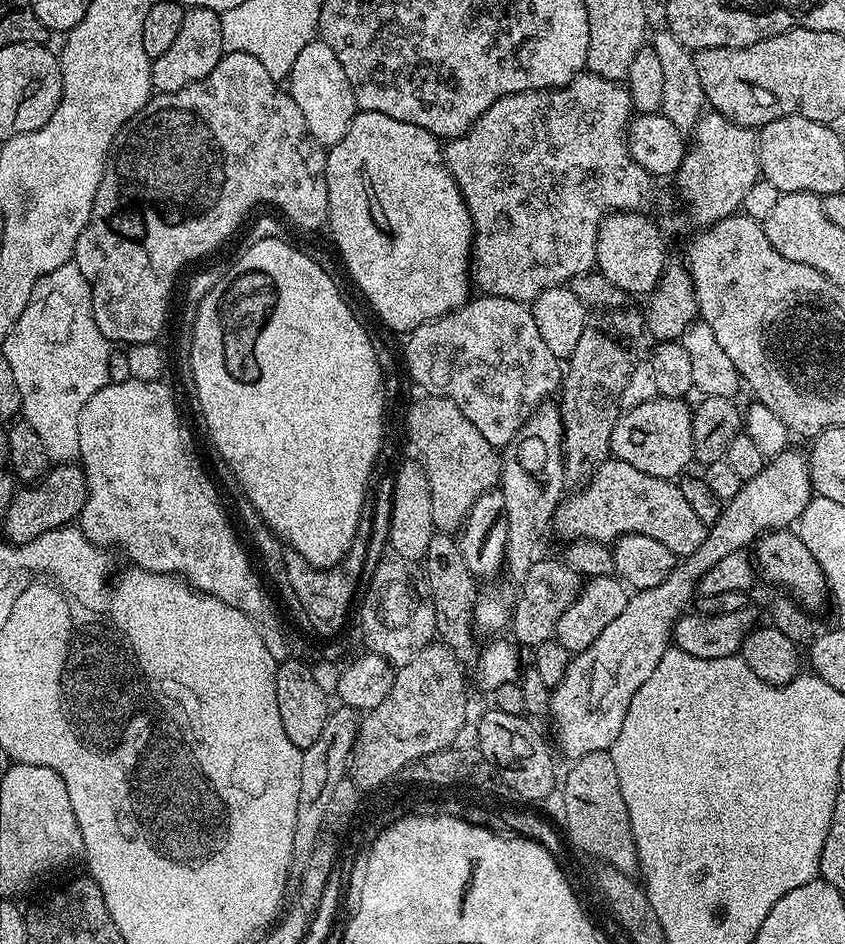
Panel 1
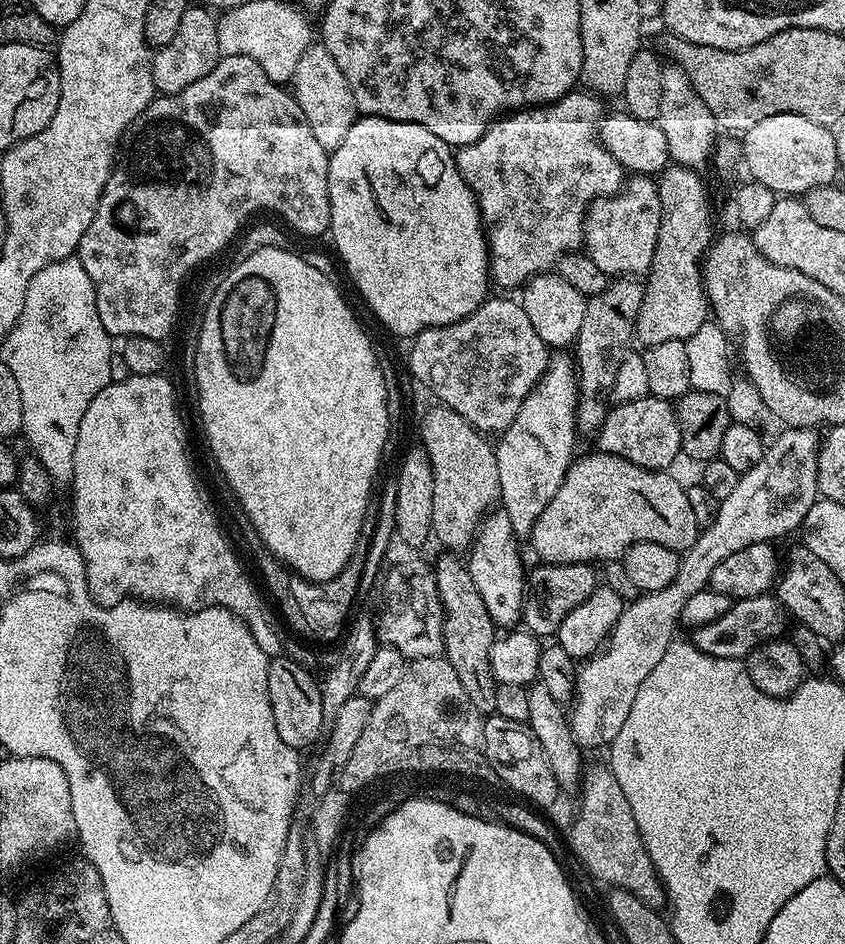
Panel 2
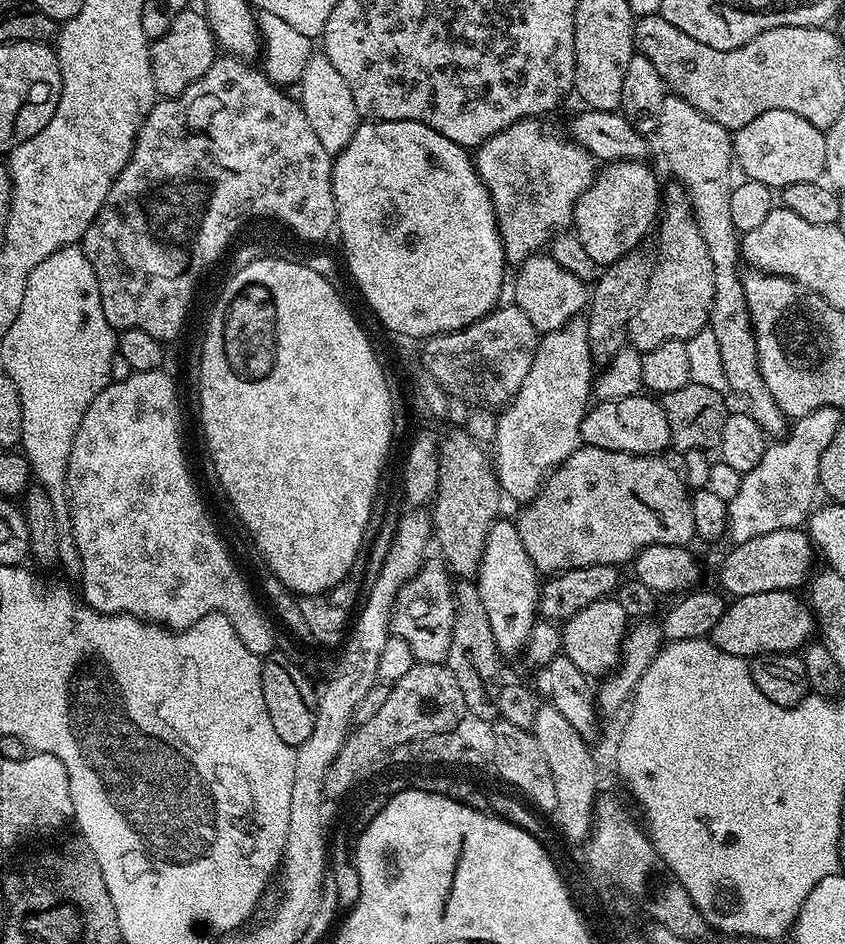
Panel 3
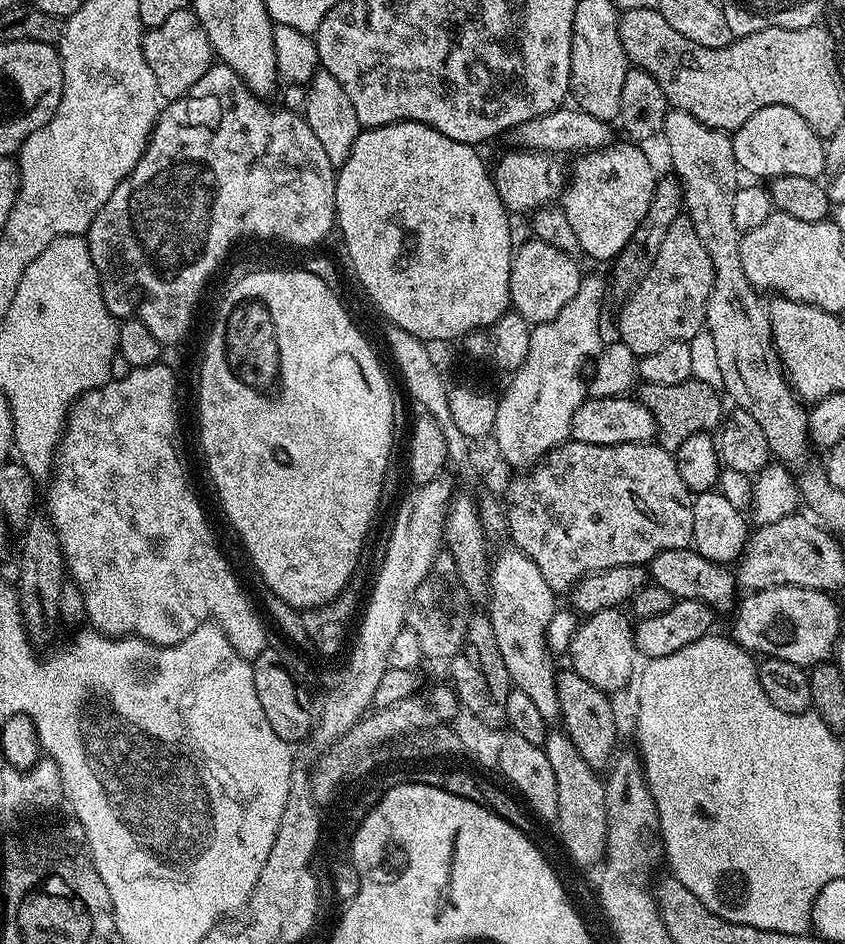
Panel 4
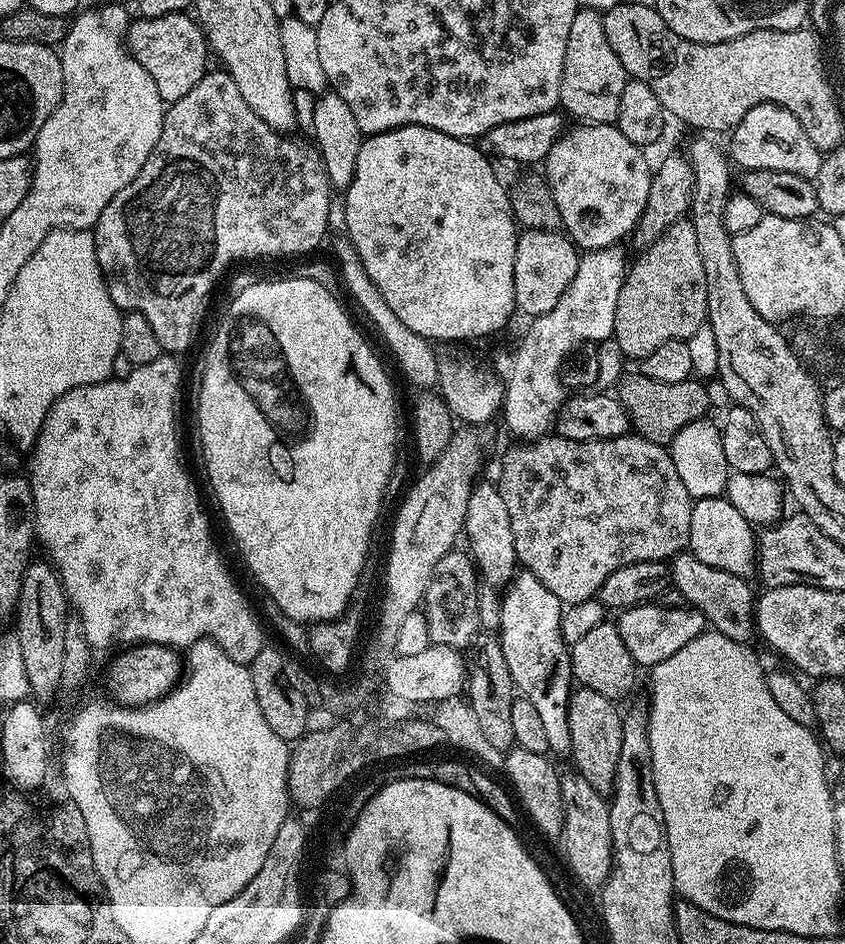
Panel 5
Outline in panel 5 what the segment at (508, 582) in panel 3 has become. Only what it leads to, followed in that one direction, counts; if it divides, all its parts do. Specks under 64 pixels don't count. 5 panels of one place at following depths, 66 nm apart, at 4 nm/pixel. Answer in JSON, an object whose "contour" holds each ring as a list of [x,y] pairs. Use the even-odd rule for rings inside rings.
{"contour":[[[520,570],[503,589],[500,601],[502,618],[498,639],[502,658],[510,666],[510,678],[515,691],[538,709],[540,721],[546,729],[553,753],[571,753],[570,718],[568,707],[574,691],[572,679],[572,653],[564,640],[560,623],[565,609],[560,600],[534,574]]]}

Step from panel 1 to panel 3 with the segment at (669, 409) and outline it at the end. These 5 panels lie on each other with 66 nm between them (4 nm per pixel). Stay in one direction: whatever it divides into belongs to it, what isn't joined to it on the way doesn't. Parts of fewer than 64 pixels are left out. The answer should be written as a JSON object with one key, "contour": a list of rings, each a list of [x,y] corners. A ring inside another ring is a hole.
{"contour":[[[648,394],[593,403],[582,418],[580,438],[589,448],[629,452],[635,456],[655,456],[663,453],[663,448],[667,449],[672,442],[670,422],[666,422],[663,403]]]}

